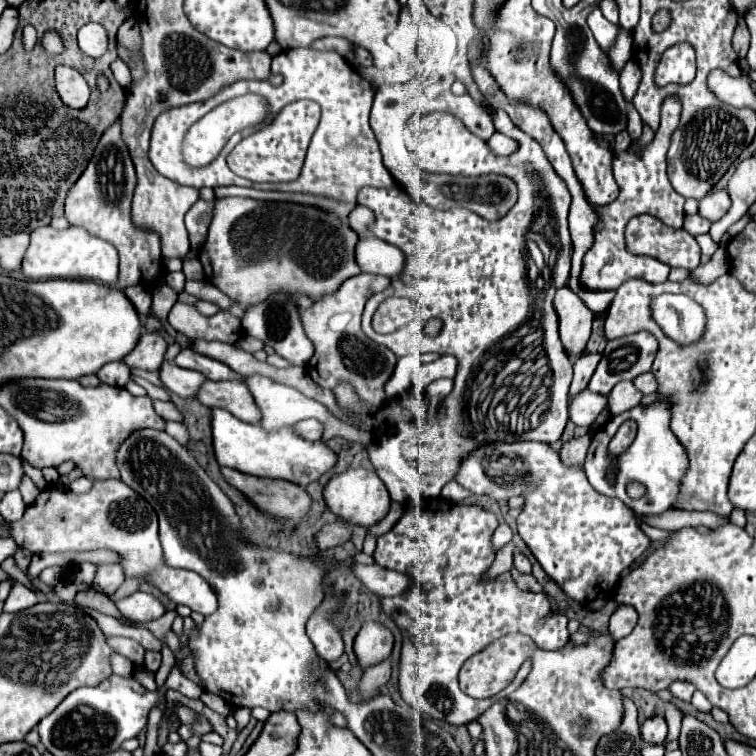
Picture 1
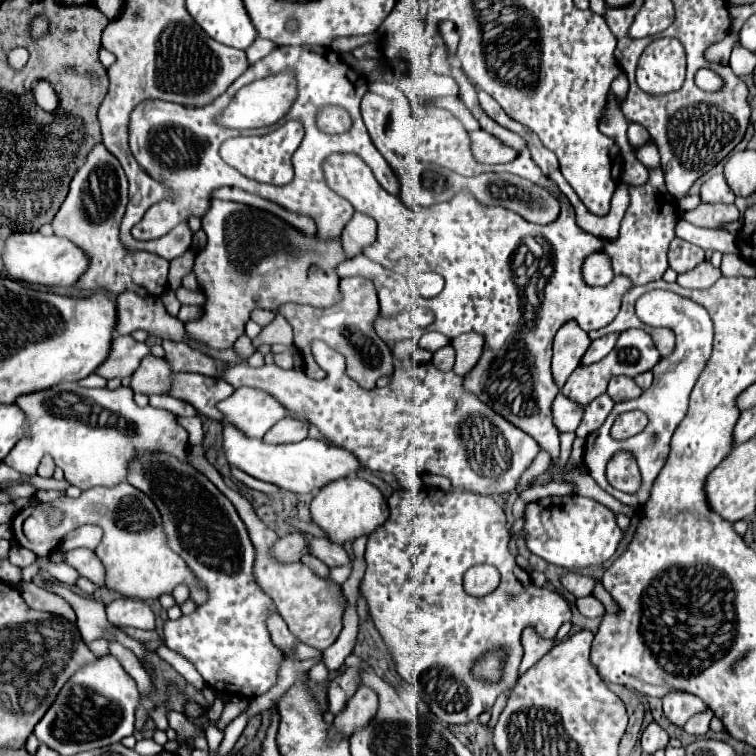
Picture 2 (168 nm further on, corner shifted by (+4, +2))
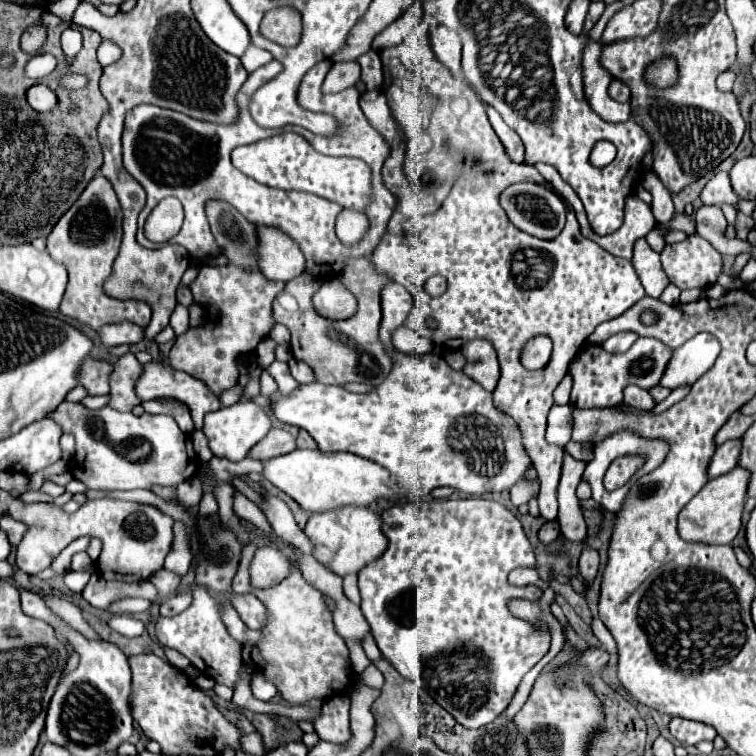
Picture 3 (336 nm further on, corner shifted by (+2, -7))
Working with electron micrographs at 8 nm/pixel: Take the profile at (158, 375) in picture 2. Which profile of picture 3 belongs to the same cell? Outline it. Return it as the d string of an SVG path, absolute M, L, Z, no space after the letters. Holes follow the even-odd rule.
M127 352L121 358L113 362L111 378L109 378L109 402L107 406L121 410L121 412L131 412L133 406L141 404L139 398L135 398L135 382L141 374L141 364L137 358Z

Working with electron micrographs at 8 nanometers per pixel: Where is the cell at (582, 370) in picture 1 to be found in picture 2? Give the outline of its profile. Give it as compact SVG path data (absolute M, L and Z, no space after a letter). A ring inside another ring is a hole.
M617 333L593 341L593 343L589 345L587 353L585 353L583 359L581 359L581 367L583 367L583 365L591 365L591 363L595 363L595 361L601 361L601 359L613 349L613 343L615 343L615 341L617 341Z

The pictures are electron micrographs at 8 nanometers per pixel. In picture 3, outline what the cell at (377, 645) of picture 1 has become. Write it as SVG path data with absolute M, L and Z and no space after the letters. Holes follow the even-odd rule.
M333 696L325 700L321 708L321 716L313 724L321 740L327 740L333 744L347 744L351 738L349 696Z

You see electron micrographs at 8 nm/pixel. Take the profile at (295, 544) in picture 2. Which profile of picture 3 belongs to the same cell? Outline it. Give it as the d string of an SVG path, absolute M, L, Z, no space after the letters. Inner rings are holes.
M275 546L257 548L255 556L249 564L251 588L259 590L259 588L275 586L287 576L287 570L289 570L289 560L287 560L287 556L281 554L279 548L275 548Z

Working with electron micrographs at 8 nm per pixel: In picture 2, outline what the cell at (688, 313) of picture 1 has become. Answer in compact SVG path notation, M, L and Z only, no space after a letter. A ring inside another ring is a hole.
M649 291L645 295L639 297L637 305L635 305L635 311L637 311L637 317L645 323L645 325L651 325L651 327L667 327L675 333L675 351L673 355L661 359L655 367L653 367L653 373L655 373L655 381L651 385L651 389L643 391L643 395L639 399L631 399L631 401L623 401L623 403L617 403L613 407L613 411L609 413L609 417L605 419L605 423L593 431L587 439L585 439L585 451L583 451L583 461L585 461L585 467L589 471L589 475L597 481L597 485L601 489L605 489L607 493L611 493L615 499L619 499L623 505L643 505L649 495L651 495L651 487L657 479L657 475L661 473L661 469L665 467L667 463L667 455L669 455L669 441L671 441L671 435L675 431L675 427L681 423L681 419L685 417L687 413L687 401L689 401L689 393L701 373L701 369L705 367L705 361L709 359L709 353L711 353L711 343L713 343L713 323L711 323L711 317L707 313L705 307L701 307L699 303L695 301L689 301L687 297L681 297L673 291ZM633 409L639 409L643 411L647 417L649 417L649 423L647 427L637 433L635 437L629 437L625 441L615 441L611 435L609 435L609 429L613 425L613 421L625 413L625 411L633 411ZM619 451L627 451L635 457L637 465L639 465L639 471L641 471L641 477L643 477L643 485L641 489L635 493L635 495L629 495L629 493L623 493L623 491L617 491L609 485L607 477L605 477L605 469L607 469L607 463L611 461L611 457Z

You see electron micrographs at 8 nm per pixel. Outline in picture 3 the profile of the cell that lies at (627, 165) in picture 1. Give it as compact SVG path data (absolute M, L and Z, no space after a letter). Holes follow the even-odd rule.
M641 238L639 242L635 242L635 250L633 250L633 266L641 278L641 284L647 292L647 296L651 298L659 298L661 292L665 290L665 286L669 284L669 278L665 276L663 268L661 268L661 260L659 254L653 252L649 248L649 244Z

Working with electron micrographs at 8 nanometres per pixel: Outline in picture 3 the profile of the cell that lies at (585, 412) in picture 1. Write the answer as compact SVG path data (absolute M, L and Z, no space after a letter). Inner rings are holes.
M553 406L547 418L547 434L545 440L555 446L565 446L571 440L573 430L573 418L571 418L571 406Z

